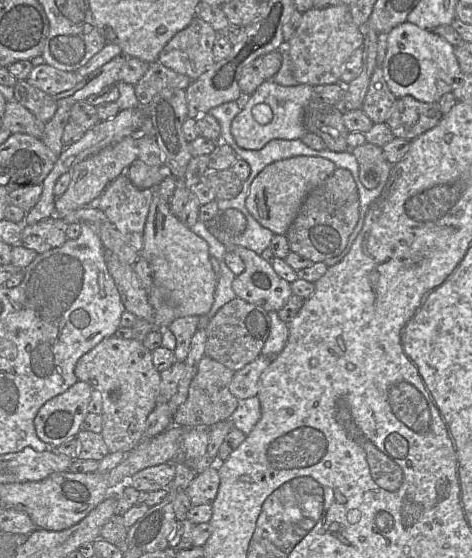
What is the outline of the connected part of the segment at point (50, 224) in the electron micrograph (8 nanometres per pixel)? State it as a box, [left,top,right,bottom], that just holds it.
[21,214,68,254]

